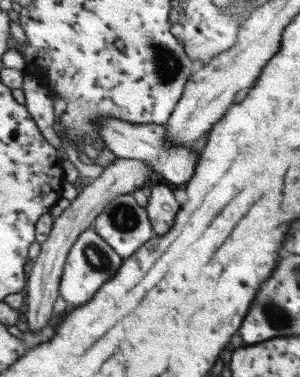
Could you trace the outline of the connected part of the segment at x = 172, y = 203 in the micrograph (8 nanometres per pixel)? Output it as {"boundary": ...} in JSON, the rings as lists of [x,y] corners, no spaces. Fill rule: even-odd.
{"boundary":[[[157,184],[148,191],[147,209],[157,235],[166,235],[174,227],[177,213],[181,208],[172,193],[164,184]]]}

